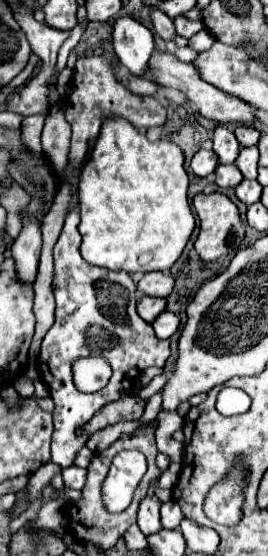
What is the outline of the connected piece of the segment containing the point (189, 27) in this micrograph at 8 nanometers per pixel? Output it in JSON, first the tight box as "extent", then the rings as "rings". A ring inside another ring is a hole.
{"extent":[175,16,205,38],"rings":[[[179,16],[179,18],[175,18],[175,30],[177,30],[177,34],[179,36],[183,36],[183,38],[191,38],[193,34],[197,34],[199,30],[203,30],[205,26],[203,26],[203,22],[191,22],[191,20],[187,20],[187,18],[183,18],[183,16]]]}

